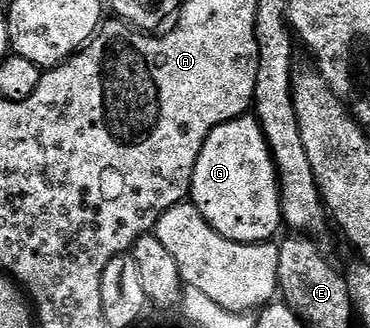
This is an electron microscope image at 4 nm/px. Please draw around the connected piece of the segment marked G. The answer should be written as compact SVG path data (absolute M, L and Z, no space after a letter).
M240 117L217 125L213 133L201 145L201 157L197 157L197 165L193 169L190 202L205 217L208 225L221 237L238 243L265 243L274 240L279 227L284 226L282 201L280 199L279 175L275 168L274 157L270 145L255 117Z

